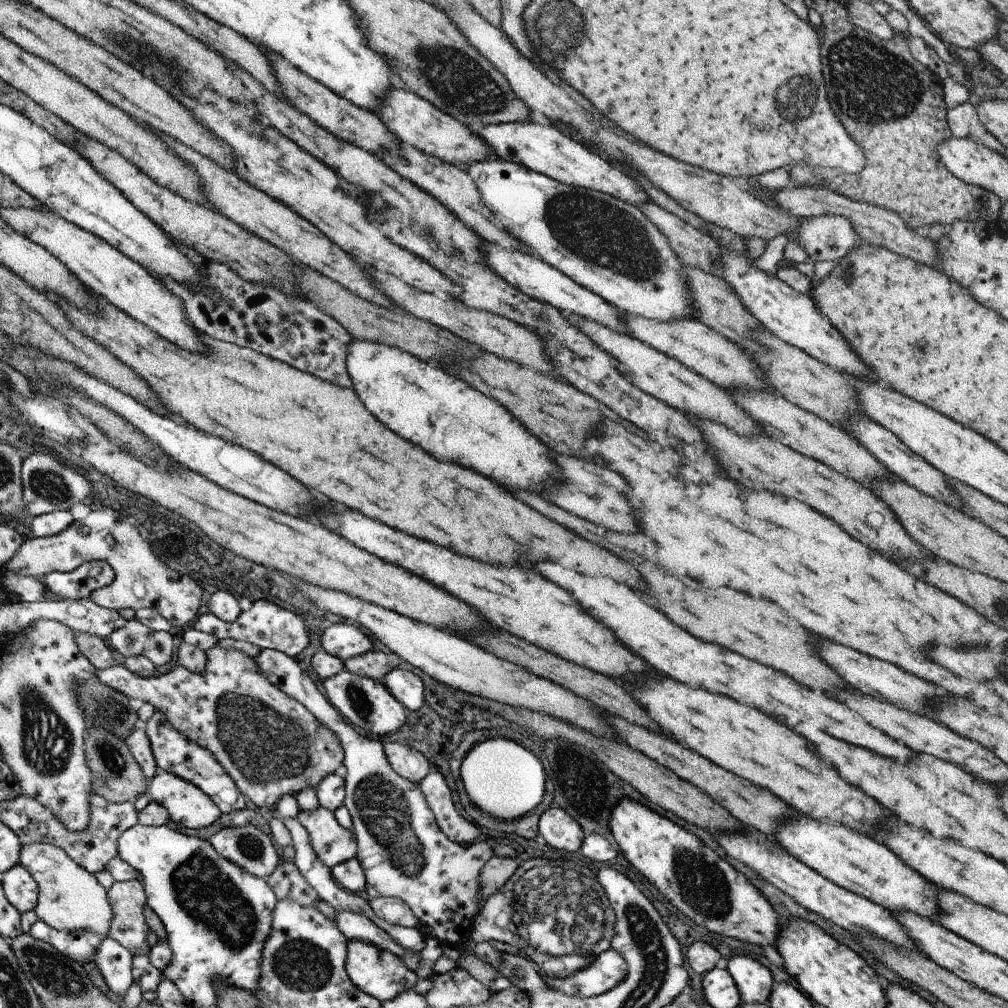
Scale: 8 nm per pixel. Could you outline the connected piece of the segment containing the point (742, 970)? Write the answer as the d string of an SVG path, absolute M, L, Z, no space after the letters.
M744 955L730 958L725 967L736 983L742 1003L767 1002L775 980L765 965Z

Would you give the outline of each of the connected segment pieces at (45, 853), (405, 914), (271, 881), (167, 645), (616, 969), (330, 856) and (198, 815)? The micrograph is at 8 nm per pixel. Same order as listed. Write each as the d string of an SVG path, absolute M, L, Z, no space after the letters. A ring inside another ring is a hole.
M46 843L23 844L19 864L29 869L31 875L39 883L39 902L38 906L34 907L34 910L40 920L51 925L52 928L68 932L77 933L80 930L88 930L88 932L98 934L101 938L111 935L111 924L115 916L110 900L108 900L106 888L98 882L94 873L88 872L88 870L76 864L64 852L63 848Z
M391 897L368 899L373 914L392 925L420 928L412 910L402 900Z
M282 861L279 867L265 878L267 884L275 892L278 899L292 900L303 906L316 907L316 900L320 900L318 892L308 884L299 872L299 868L292 861Z
M137 619L127 621L122 628L112 632L108 639L111 648L126 659L130 656L145 656L156 667L172 660L174 645L178 642L177 633L154 631Z
M606 950L600 954L588 968L568 976L556 979L541 976L548 986L568 996L580 998L595 997L612 990L624 980L628 972L624 958L616 950Z
M318 806L313 812L302 811L297 820L309 833L316 857L332 869L357 856L357 841L352 830L340 826L332 811Z
M175 773L156 775L147 792L152 801L168 810L172 824L185 831L204 829L222 814L219 806L202 789Z

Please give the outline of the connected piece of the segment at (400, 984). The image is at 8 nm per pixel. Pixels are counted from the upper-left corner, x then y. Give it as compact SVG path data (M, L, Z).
M354 940L348 948L348 960L346 960L346 970L351 980L365 993L376 998L380 1002L388 1002L392 998L396 998L402 992L414 990L421 995L425 995L432 988L432 978L419 979L416 973L408 970L402 960L398 956L394 956L392 952L380 950L374 944L360 942Z

